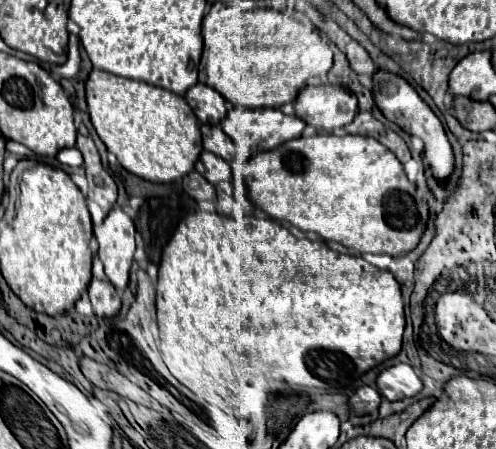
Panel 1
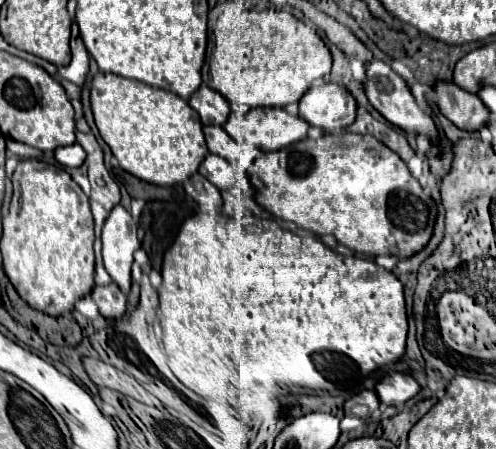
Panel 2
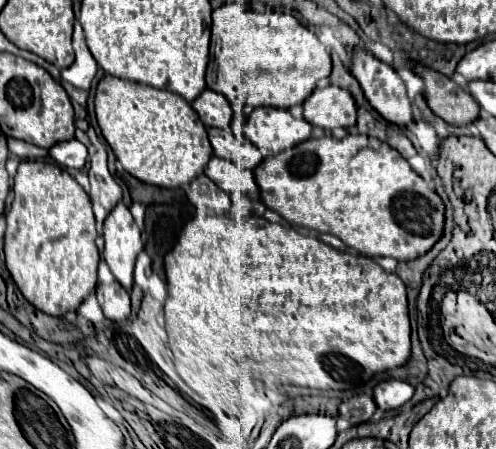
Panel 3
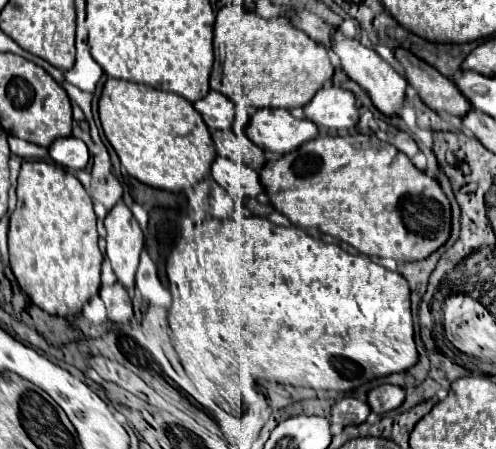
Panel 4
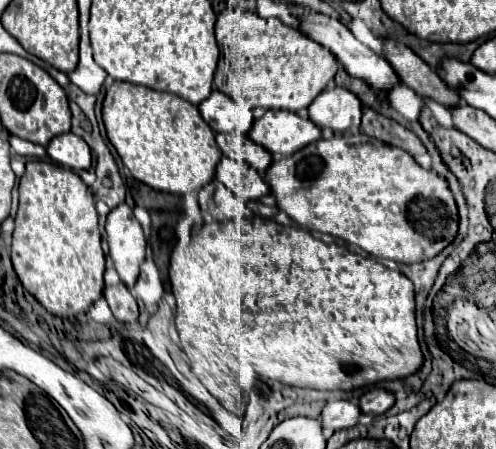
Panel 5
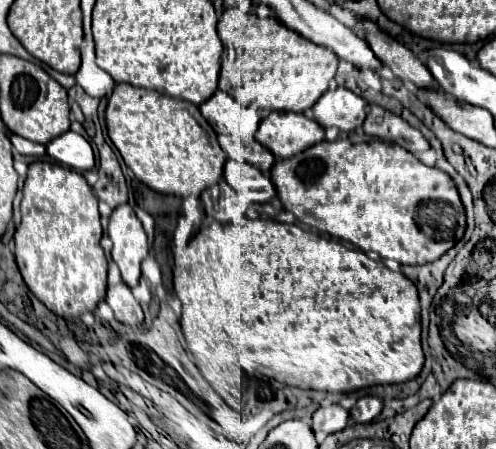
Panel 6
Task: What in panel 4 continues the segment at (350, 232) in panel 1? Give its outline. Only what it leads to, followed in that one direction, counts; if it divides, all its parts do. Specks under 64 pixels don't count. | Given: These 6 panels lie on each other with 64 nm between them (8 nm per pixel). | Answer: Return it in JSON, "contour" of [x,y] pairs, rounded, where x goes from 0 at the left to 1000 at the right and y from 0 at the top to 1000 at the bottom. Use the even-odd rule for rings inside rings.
{"contour":[[[730,298],[633,307],[560,356],[540,356],[524,379],[524,401],[548,459],[593,503],[665,521],[738,570],[794,575],[802,584],[855,579],[907,530],[911,468],[887,405],[843,379],[815,339],[758,307],[738,307]]]}

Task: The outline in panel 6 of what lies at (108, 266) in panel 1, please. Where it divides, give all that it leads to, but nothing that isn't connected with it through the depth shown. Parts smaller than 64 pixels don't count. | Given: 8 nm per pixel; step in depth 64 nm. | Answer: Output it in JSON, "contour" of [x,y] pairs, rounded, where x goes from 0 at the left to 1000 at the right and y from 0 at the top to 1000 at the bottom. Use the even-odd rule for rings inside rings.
{"contour":[[[258,454],[238,459],[222,481],[218,526],[230,539],[226,579],[238,588],[250,628],[270,641],[282,624],[282,584],[298,570],[302,548],[286,494]]]}

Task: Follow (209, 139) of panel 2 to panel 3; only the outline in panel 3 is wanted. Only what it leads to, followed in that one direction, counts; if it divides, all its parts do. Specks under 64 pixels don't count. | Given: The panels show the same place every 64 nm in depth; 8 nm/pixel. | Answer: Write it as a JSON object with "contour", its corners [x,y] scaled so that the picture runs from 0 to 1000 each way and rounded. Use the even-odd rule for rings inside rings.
{"contour":[[[423,285],[419,307],[435,347],[464,352],[480,370],[500,370],[512,379],[528,361],[528,343],[520,339],[520,330],[512,321],[500,321],[500,312],[484,312],[468,294]]]}

